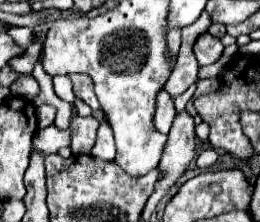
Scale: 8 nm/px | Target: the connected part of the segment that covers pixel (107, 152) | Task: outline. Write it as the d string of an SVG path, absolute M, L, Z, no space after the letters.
M107 122L99 124L97 130L97 140L95 146L91 148L91 156L99 160L113 160L115 158L115 142L113 142L113 132Z

